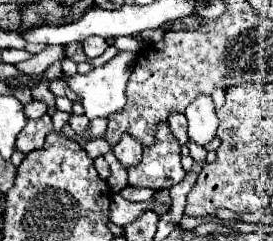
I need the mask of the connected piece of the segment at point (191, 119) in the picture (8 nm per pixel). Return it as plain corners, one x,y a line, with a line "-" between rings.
200,95
196,101
184,111
188,119
188,139
196,145
206,145
216,137
218,117
214,113
214,103
210,95

